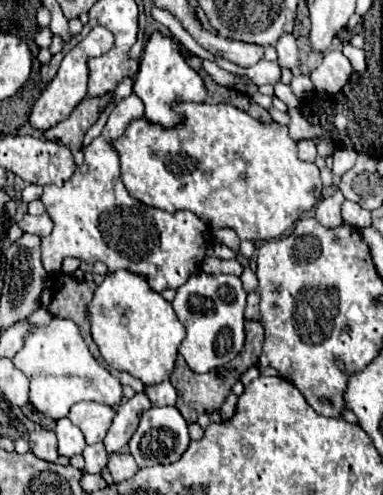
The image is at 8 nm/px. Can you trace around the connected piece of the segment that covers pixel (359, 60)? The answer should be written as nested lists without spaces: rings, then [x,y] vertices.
[[[344,43],[342,53],[350,59],[354,71],[364,71],[364,67],[366,67],[366,55],[364,55],[364,49],[356,49],[356,47],[352,47],[350,43]]]

